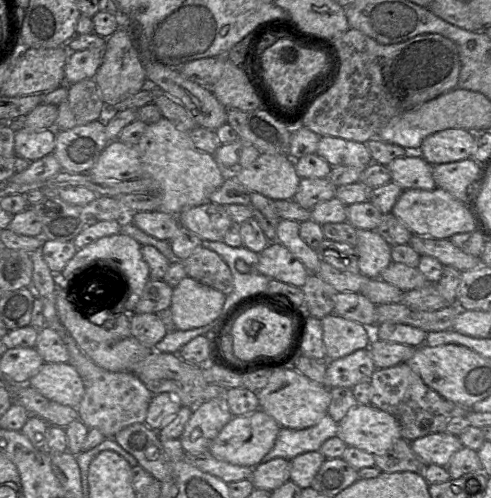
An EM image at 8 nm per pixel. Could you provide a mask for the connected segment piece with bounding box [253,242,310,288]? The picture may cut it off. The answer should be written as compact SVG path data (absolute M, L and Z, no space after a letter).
M280 242L269 243L259 253L256 268L253 269L271 280L278 280L302 288L310 272L305 265Z

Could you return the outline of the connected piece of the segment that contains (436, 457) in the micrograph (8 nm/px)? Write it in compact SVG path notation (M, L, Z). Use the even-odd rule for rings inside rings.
M445 431L414 439L409 444L425 466L439 465L445 468L452 455L463 447L457 435Z

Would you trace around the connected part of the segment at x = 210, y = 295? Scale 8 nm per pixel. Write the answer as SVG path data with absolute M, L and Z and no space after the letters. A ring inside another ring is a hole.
M186 276L174 287L170 310L177 330L209 325L222 314L226 296Z

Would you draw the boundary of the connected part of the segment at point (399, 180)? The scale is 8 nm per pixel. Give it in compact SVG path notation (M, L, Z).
M420 150L418 153L394 159L387 165L387 168L391 181L403 190L433 190L436 188L432 176L432 165L421 157Z

